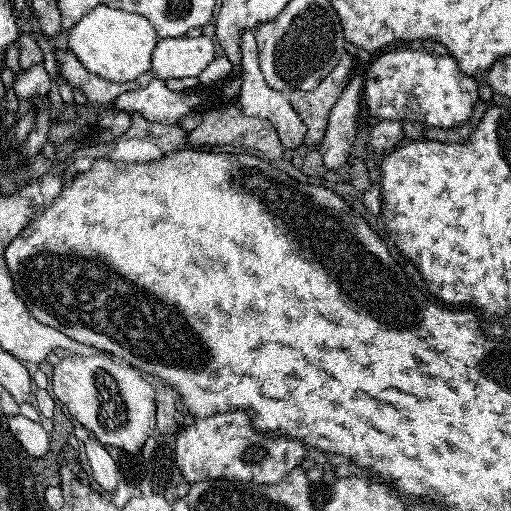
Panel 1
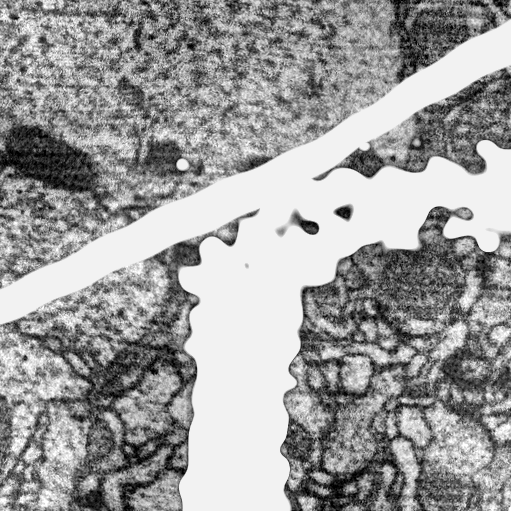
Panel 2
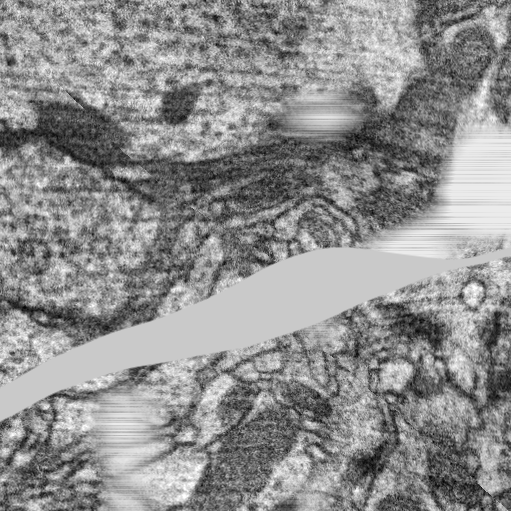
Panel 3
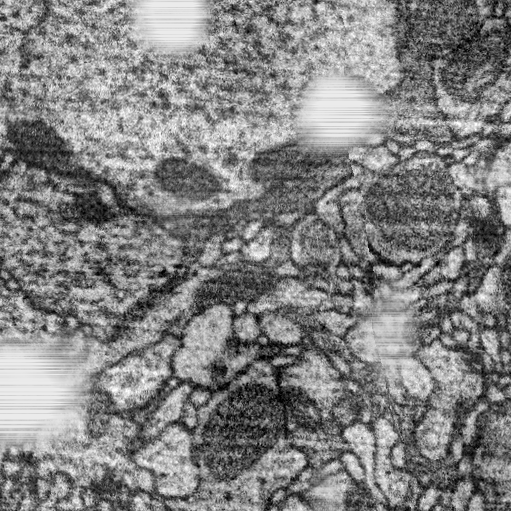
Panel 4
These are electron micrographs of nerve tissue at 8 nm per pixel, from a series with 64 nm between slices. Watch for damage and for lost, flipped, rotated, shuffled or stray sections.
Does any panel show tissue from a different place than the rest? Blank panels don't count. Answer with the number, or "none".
1

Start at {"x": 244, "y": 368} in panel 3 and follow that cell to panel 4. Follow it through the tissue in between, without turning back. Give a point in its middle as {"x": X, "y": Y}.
{"x": 247, "y": 328}

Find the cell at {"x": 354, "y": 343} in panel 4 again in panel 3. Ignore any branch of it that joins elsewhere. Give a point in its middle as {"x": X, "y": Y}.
{"x": 333, "y": 342}

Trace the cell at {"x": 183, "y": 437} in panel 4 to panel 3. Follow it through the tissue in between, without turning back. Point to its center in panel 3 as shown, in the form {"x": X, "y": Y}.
{"x": 168, "y": 482}

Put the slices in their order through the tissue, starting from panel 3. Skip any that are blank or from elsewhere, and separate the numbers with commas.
3, 2, 4

